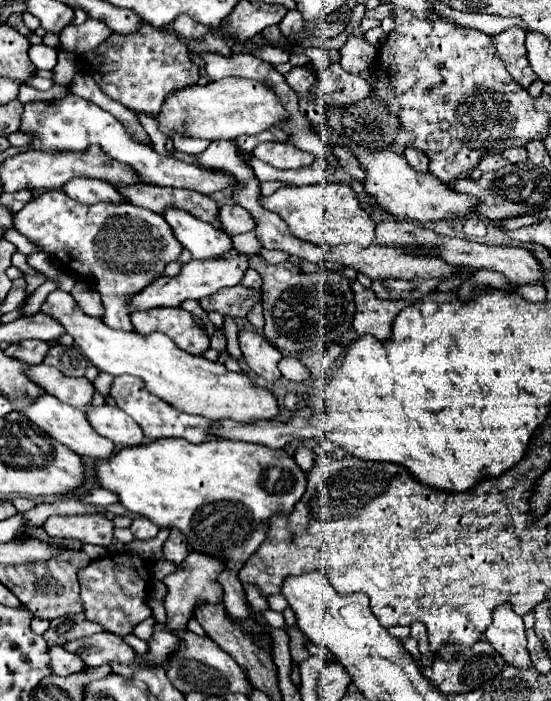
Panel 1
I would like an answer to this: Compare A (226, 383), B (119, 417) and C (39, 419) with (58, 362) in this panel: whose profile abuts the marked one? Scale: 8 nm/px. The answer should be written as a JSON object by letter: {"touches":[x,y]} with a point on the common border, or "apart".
{"A":{"touches":[82,352]},"B":"apart","C":"apart"}

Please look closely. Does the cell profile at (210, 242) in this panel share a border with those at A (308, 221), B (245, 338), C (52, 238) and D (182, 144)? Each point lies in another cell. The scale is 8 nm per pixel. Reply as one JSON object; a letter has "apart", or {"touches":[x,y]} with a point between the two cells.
{"A":"apart","B":"apart","C":{"touches":[173,231]},"D":"apart"}

